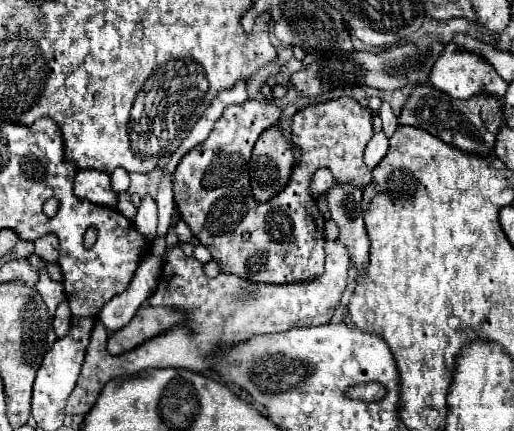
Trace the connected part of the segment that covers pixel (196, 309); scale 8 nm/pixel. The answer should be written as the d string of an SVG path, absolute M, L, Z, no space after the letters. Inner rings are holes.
M335 240L325 242L325 274L313 282L305 284L285 284L285 286L271 286L271 284L255 284L231 274L219 274L217 278L207 278L203 274L203 264L195 258L187 258L179 246L175 246L163 264L161 280L157 284L155 294L149 298L151 306L175 306L187 312L189 328L177 326L151 342L137 346L135 350L111 356L107 351L108 332L101 322L95 324L91 342L87 346L85 362L79 374L79 380L67 400L65 414L87 414L95 400L99 398L103 386L119 378L123 374L135 374L147 368L189 368L195 372L209 370L211 360L209 354L217 348L217 344L233 344L247 340L255 334L269 334L269 332L285 332L297 326L319 326L327 324L339 306L341 294L345 290L347 280L347 266L349 256L345 248ZM195 332L195 336L189 336Z

